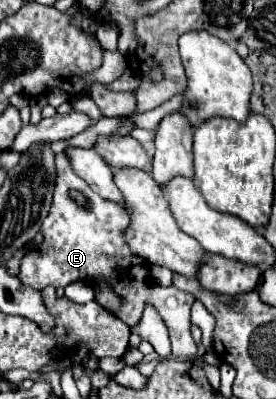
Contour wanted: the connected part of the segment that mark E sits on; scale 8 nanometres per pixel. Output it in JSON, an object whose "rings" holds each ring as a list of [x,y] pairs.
{"rings":[[[63,153],[55,157],[57,165],[57,179],[55,179],[55,193],[53,193],[53,205],[49,209],[49,215],[43,221],[43,243],[39,249],[29,250],[21,259],[19,267],[19,281],[33,287],[43,289],[47,285],[53,287],[65,287],[73,281],[91,281],[91,279],[105,278],[109,285],[117,291],[117,295],[123,299],[123,305],[115,311],[119,319],[123,319],[129,327],[133,327],[141,319],[141,309],[145,303],[155,305],[155,309],[161,313],[163,321],[169,327],[171,337],[171,355],[175,359],[195,359],[197,355],[197,343],[191,337],[191,319],[189,311],[193,305],[193,295],[179,291],[177,287],[159,287],[159,284],[151,282],[150,263],[133,255],[123,241],[121,233],[129,225],[129,215],[125,209],[115,203],[99,197],[95,191],[89,189],[89,185],[77,177]]]}

